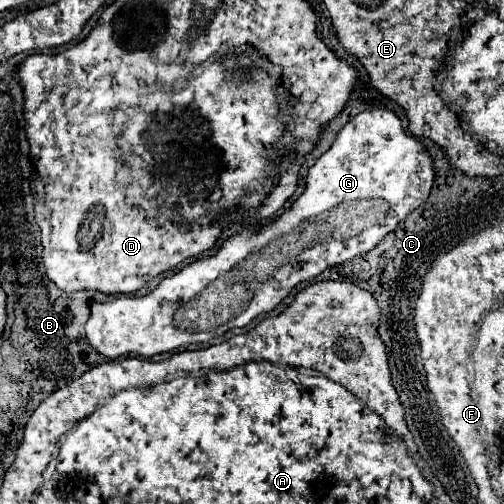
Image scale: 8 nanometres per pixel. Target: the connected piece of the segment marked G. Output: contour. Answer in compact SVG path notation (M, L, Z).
M374 108L374 110L364 110L362 114L354 116L342 130L340 134L336 136L332 148L322 156L318 158L318 162L308 170L308 178L306 178L306 190L304 194L294 202L292 210L290 212L284 212L280 216L280 220L264 226L260 232L252 232L252 230L242 230L240 234L228 238L222 248L211 257L204 258L204 260L198 260L190 266L184 266L180 272L176 272L174 276L168 276L164 278L156 290L152 290L150 294L146 296L122 296L122 298L116 298L112 302L106 302L106 304L92 304L92 314L90 314L90 320L86 322L86 338L88 338L88 344L100 352L102 356L106 356L108 360L116 360L120 356L126 356L126 354L140 354L140 356L156 356L156 354L162 354L162 352L172 352L180 346L188 346L188 344L204 344L204 342L210 342L212 338L232 330L232 328L242 328L246 326L248 322L252 322L254 318L270 312L272 308L276 308L284 298L286 294L300 282L308 282L312 278L316 278L318 274L322 274L328 266L334 266L334 264L342 264L346 260L352 260L368 250L372 250L386 234L390 234L398 222L402 222L412 210L416 210L430 194L430 188L434 184L434 160L430 156L430 152L426 150L426 146L414 138L414 136L408 136L402 126L400 126L400 118L390 112L390 110L382 110L382 108Z

